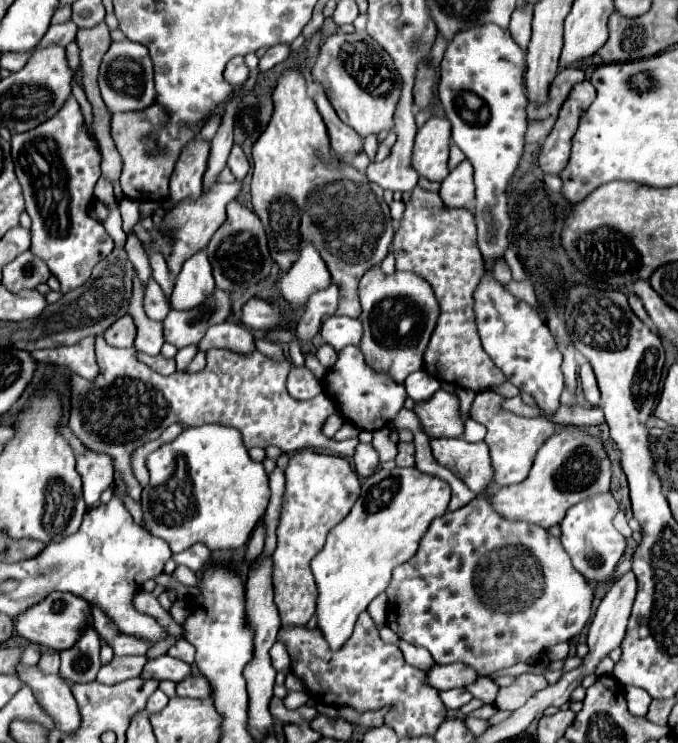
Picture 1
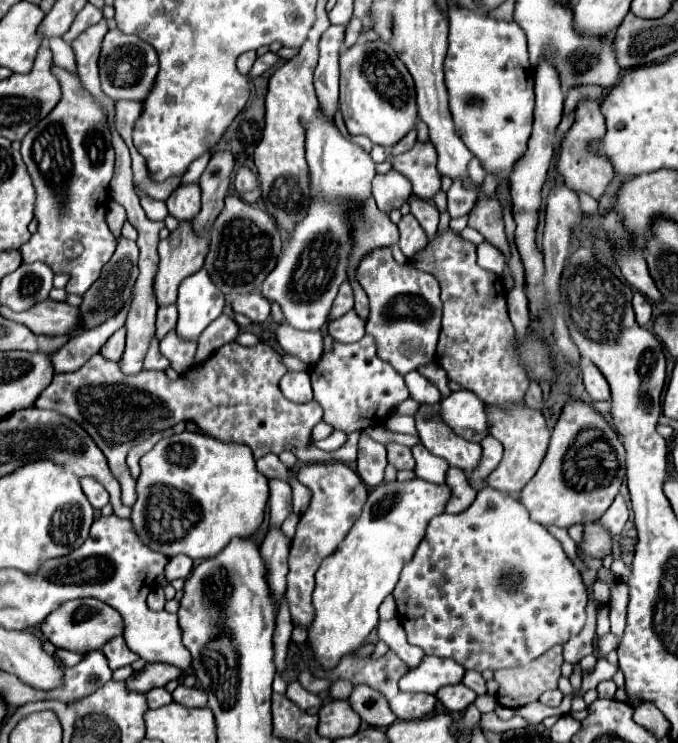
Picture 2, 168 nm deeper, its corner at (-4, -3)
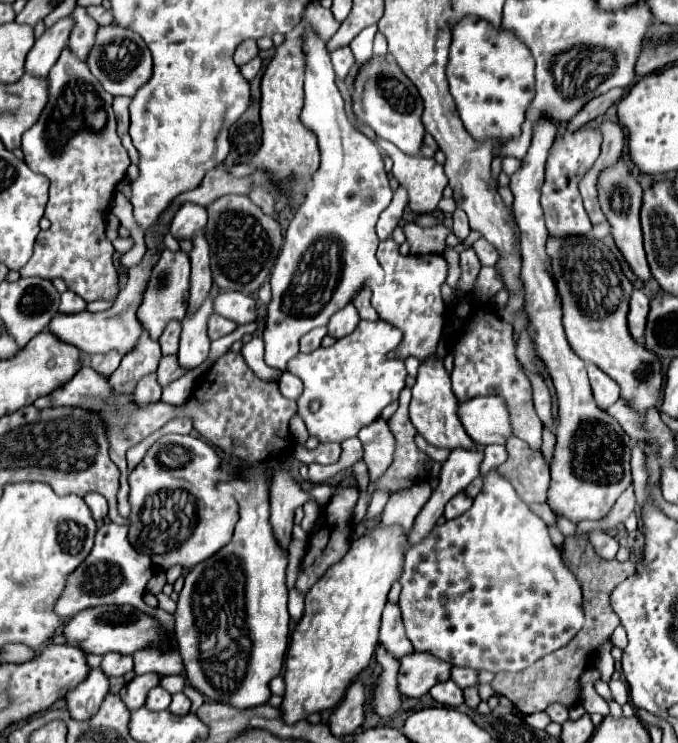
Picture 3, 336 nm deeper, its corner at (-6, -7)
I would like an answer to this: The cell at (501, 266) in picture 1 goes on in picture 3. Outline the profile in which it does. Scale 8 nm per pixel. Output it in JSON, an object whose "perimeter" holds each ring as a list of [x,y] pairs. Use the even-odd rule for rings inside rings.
{"perimeter":[[[476,239],[474,241],[474,251],[480,259],[482,265],[494,265],[498,261],[498,251],[494,249],[494,245],[490,245],[486,239]]]}

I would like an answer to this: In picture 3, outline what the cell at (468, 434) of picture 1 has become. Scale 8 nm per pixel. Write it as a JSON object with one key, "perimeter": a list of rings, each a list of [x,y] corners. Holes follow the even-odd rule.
{"perimeter":[[[490,445],[486,447],[486,457],[482,461],[482,473],[488,473],[494,467],[500,467],[508,459],[504,445]]]}

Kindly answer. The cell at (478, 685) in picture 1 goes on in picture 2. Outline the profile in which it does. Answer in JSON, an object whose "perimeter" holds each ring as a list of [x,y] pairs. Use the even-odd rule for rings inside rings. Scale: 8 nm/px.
{"perimeter":[[[466,671],[462,683],[472,691],[476,691],[476,695],[486,695],[486,681],[478,671]]]}

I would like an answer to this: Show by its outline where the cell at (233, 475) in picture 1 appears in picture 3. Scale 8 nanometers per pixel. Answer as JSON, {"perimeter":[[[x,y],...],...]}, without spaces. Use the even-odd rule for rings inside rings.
{"perimeter":[[[166,435],[148,449],[146,457],[130,473],[128,501],[132,511],[130,511],[128,541],[138,553],[148,555],[158,569],[168,569],[172,565],[192,569],[194,565],[218,553],[232,539],[232,531],[238,521],[238,503],[232,495],[220,489],[216,481],[218,467],[220,457],[206,441],[192,435]]]}

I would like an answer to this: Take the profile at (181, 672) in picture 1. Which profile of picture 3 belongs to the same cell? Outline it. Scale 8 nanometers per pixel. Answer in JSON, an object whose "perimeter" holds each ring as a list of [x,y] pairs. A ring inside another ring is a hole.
{"perimeter":[[[146,673],[146,675],[138,675],[134,677],[130,683],[126,683],[118,697],[124,701],[124,705],[130,709],[130,711],[136,711],[144,705],[146,701],[146,695],[152,687],[156,687],[160,683],[160,675],[156,673]]]}

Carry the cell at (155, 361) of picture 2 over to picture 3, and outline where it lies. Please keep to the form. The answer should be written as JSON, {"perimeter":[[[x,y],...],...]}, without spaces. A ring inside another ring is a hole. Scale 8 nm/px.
{"perimeter":[[[152,373],[152,375],[144,377],[144,379],[136,385],[136,389],[134,389],[134,393],[132,393],[132,401],[136,401],[138,407],[146,407],[146,405],[158,401],[160,395],[162,395],[162,387],[158,385],[156,375]]]}

